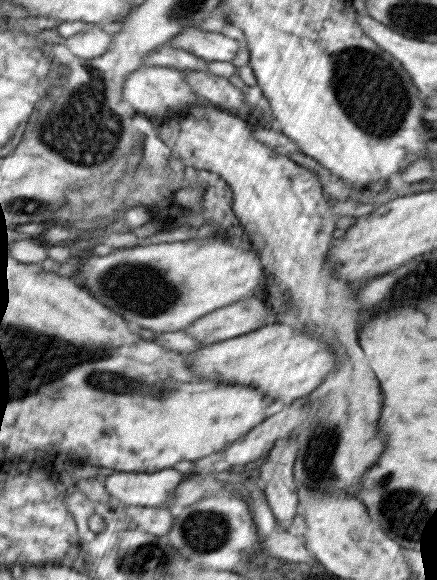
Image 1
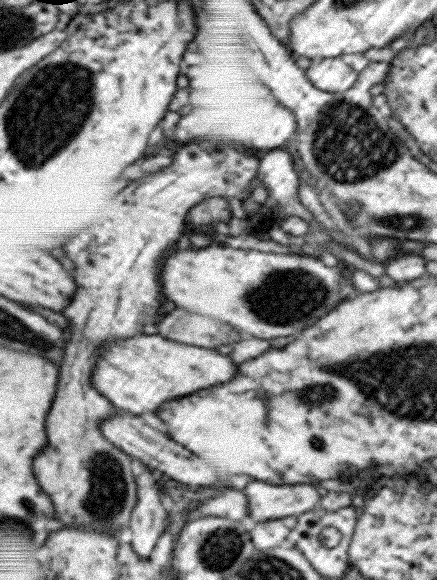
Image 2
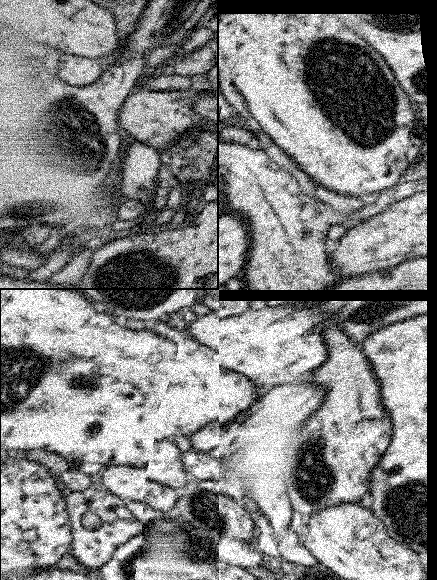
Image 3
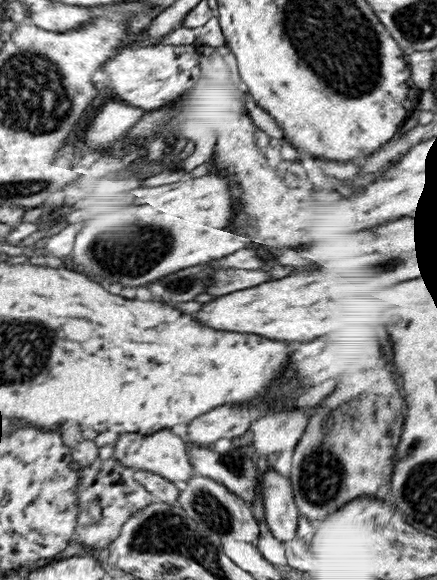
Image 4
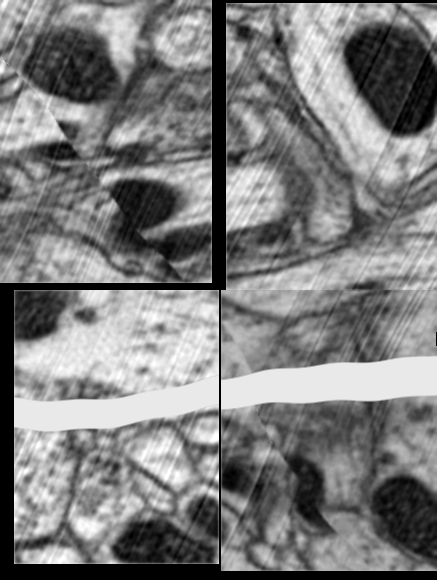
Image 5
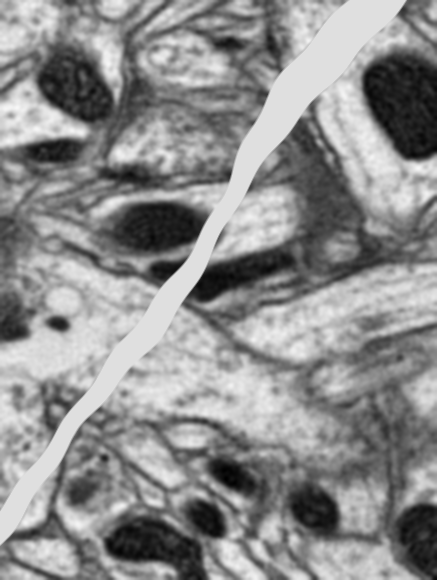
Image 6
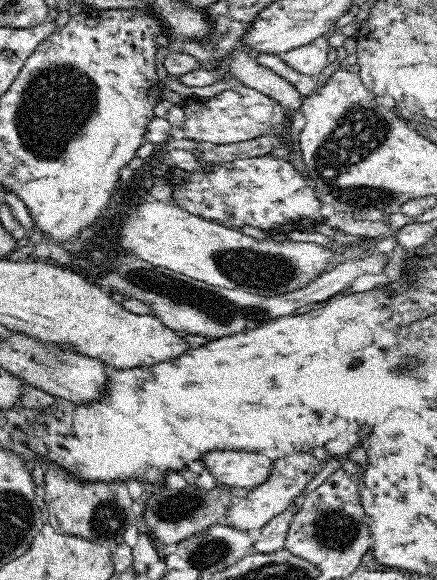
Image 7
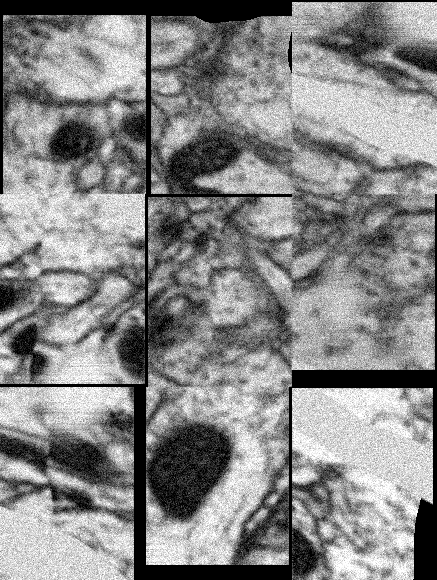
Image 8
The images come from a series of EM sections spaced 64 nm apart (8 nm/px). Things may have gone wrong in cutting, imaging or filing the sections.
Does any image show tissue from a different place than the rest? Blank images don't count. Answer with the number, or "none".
none

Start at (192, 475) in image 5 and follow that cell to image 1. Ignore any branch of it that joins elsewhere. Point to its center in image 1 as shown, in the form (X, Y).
(133, 490)

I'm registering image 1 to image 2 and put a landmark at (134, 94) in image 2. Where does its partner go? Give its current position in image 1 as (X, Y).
(291, 73)

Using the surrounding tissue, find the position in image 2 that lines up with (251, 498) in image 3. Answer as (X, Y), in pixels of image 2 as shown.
(167, 530)

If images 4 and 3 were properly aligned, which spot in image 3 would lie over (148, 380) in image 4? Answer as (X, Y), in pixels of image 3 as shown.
(140, 409)

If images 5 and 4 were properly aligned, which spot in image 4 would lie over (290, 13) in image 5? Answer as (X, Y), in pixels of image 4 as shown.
(233, 12)

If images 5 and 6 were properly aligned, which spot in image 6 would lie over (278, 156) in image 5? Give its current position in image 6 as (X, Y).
(285, 182)

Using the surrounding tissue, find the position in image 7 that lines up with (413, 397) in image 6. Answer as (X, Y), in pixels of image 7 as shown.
(17, 394)

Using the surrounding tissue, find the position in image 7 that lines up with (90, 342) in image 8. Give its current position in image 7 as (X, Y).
(274, 527)

